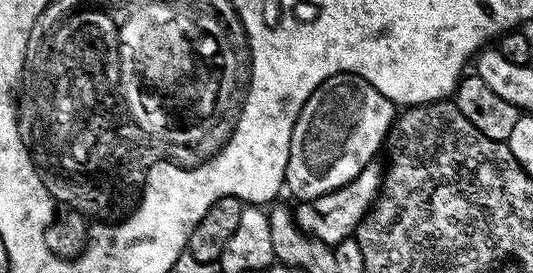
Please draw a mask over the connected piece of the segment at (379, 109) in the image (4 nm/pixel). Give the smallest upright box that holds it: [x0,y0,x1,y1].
[284,72,398,201]

